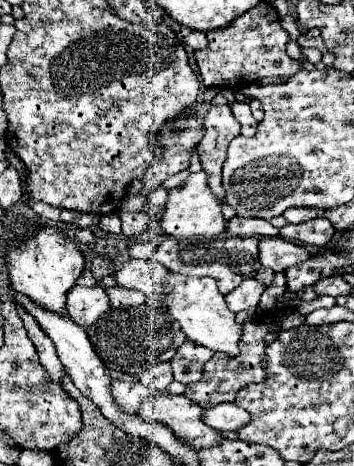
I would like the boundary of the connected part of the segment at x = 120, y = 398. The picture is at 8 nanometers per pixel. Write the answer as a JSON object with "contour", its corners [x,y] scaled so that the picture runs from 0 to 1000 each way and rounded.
{"contour":[[[319,815],[314,850],[325,854],[325,867],[336,871],[336,880],[347,880],[359,888],[381,888],[393,880],[393,871],[404,867],[404,858],[415,858],[427,850],[427,837],[415,828],[404,828],[398,820],[370,824],[370,820]]]}

